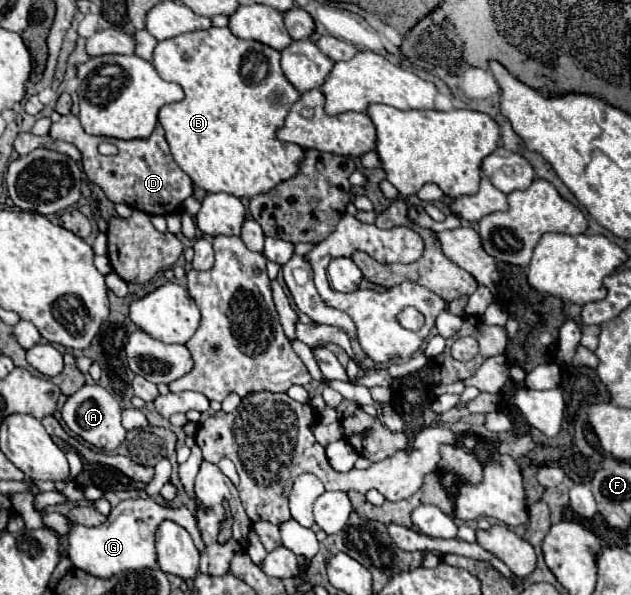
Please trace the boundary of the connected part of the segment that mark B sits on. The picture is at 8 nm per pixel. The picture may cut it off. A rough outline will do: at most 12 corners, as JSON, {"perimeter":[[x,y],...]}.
{"perimeter":[[212,27],[160,41],[160,109],[208,193],[298,173],[276,137],[300,93],[280,51]]}

